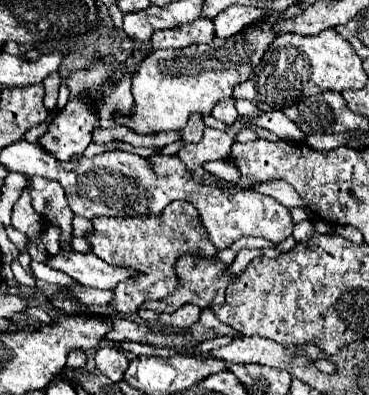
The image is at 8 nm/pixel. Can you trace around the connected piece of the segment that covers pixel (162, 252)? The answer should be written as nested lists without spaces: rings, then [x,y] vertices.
[[[187,201],[169,203],[161,215],[147,217],[95,217],[93,231],[85,233],[85,239],[91,247],[91,253],[101,257],[103,261],[117,267],[131,267],[135,275],[127,281],[121,281],[113,289],[113,301],[109,303],[117,313],[137,313],[139,307],[149,299],[163,299],[169,295],[175,285],[175,263],[183,253],[199,253],[199,255],[215,255],[217,247],[209,241],[209,233],[203,227],[197,209]]]

